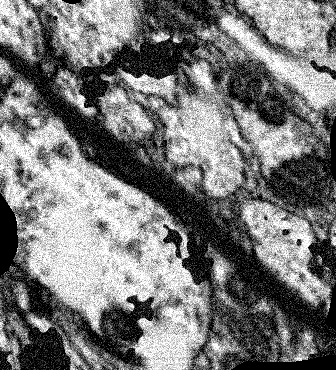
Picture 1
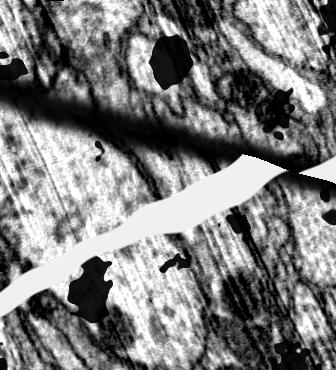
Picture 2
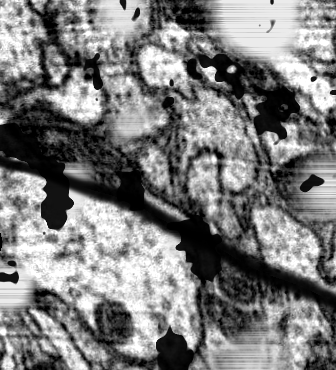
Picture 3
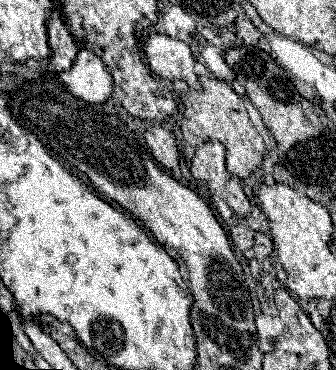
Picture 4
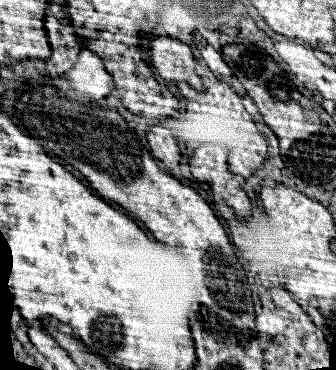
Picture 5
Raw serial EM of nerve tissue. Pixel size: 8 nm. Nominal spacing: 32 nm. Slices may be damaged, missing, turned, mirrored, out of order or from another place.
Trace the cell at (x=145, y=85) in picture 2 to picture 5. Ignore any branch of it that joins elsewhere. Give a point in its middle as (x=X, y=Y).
(x=174, y=61)

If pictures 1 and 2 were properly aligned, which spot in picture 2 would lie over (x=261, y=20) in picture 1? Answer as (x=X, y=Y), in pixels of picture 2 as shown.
(x=259, y=30)

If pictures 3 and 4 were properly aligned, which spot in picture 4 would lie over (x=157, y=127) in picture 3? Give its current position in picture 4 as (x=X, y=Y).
(x=162, y=112)

